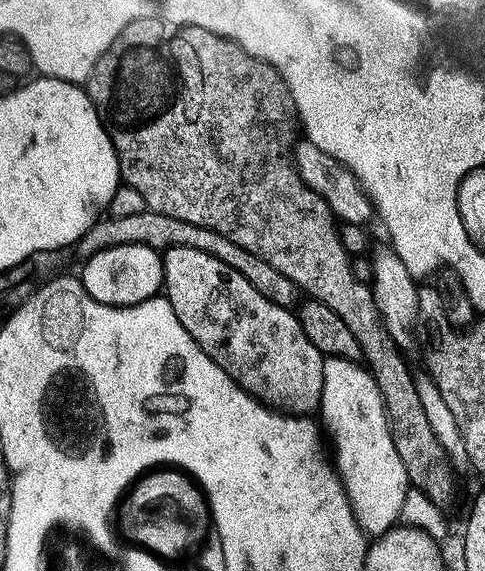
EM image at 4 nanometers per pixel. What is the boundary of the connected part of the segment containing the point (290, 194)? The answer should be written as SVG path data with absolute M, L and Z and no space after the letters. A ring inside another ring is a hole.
M143 17L142 19L134 19L129 23L120 32L118 39L114 39L112 46L101 55L94 71L88 77L86 92L98 111L100 122L104 124L104 129L112 140L116 158L120 161L121 182L134 187L134 191L138 191L138 195L142 195L145 206L151 212L170 215L174 219L182 219L186 223L194 223L198 227L206 227L215 233L221 233L223 237L230 239L230 243L234 243L238 247L250 251L250 255L258 255L258 259L270 263L270 267L274 267L274 271L282 271L282 275L286 275L286 279L293 281L301 294L308 293L304 295L307 295L311 300L326 303L330 307L330 311L336 312L342 318L342 323L346 323L346 327L350 327L354 339L358 339L360 344L363 364L381 389L385 410L388 413L389 429L392 432L398 456L402 459L403 466L406 467L409 486L424 492L436 505L447 506L447 501L451 499L452 492L456 489L456 481L452 478L454 470L446 451L435 438L429 420L426 419L426 411L423 410L416 390L414 370L412 371L411 367L404 362L403 355L405 354L397 348L393 330L386 324L369 282L358 280L352 270L353 258L348 255L346 247L343 246L340 238L340 225L336 216L332 214L332 208L328 206L326 199L322 199L322 195L318 195L314 191L310 191L310 187L306 187L306 183L298 175L295 161L292 160L292 150L295 149L298 140L298 114L296 100L292 97L288 84L284 82L283 75L270 63L250 55L241 45L234 44L230 39L226 39L214 31L203 29L197 25L170 27L169 22L161 21L159 17Z

